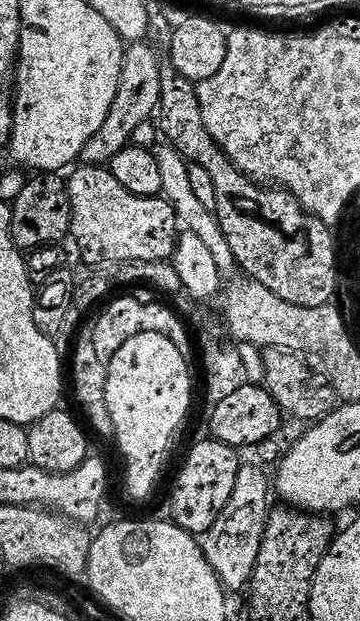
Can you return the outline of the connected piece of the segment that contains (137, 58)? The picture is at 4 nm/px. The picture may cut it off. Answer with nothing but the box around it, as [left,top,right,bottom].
[81,39,163,165]

